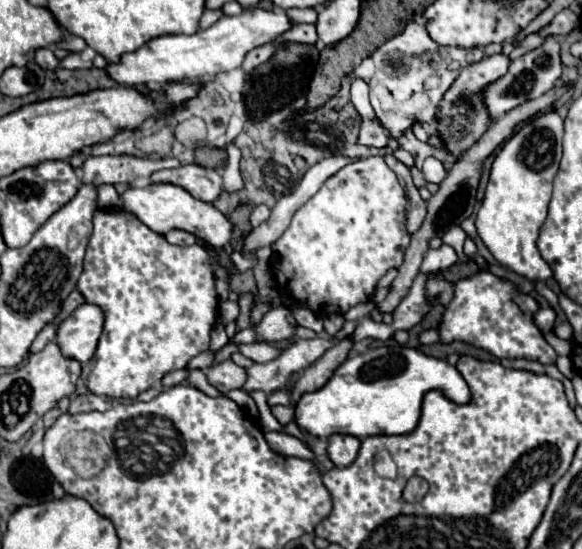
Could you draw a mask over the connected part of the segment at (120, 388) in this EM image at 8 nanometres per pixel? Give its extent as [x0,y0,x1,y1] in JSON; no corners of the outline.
[79,210,217,398]

